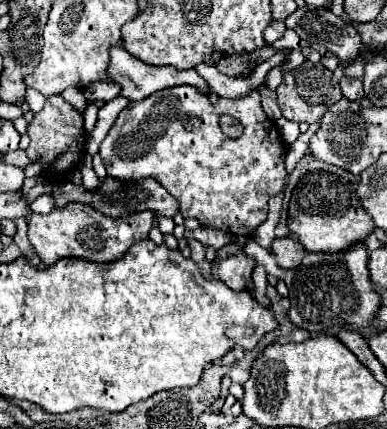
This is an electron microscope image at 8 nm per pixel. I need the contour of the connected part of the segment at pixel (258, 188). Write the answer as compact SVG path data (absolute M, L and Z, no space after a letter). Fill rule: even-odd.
M177 85L153 93L143 101L129 101L99 149L109 177L121 181L155 177L179 201L183 217L195 217L203 227L247 237L253 235L253 231L265 221L269 197L275 197L283 191L287 179L285 153L285 143L281 141L281 133L275 121L271 121L263 113L259 91L251 91L243 99L211 103L209 95L199 95L199 89L191 85ZM221 113L227 113L241 121L243 135L239 139L229 139L223 135L223 131L219 129Z

